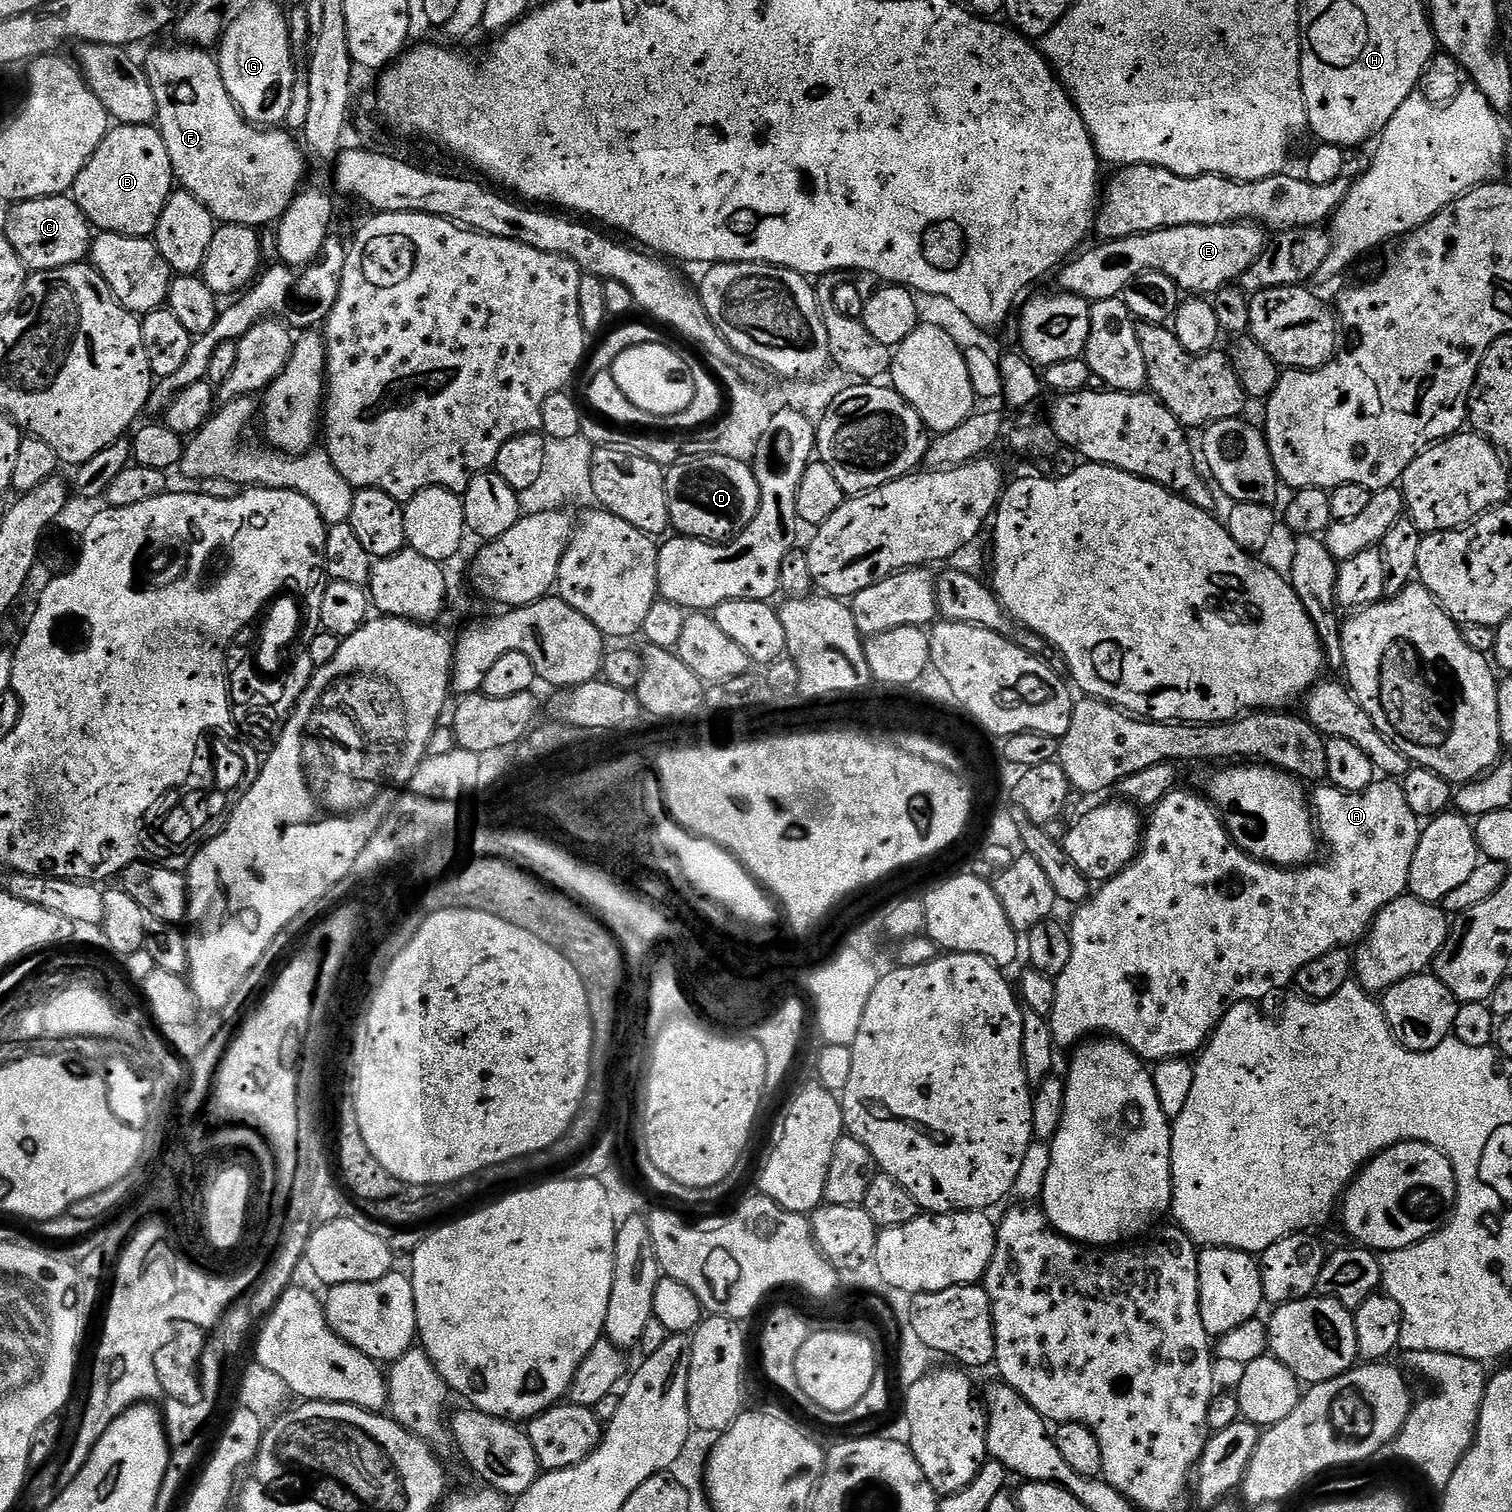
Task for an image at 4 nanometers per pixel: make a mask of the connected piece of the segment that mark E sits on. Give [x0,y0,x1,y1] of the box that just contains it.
[1058,222,1258,302]

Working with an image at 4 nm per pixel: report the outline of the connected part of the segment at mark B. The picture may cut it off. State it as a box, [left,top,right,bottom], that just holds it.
[70,124,173,238]

